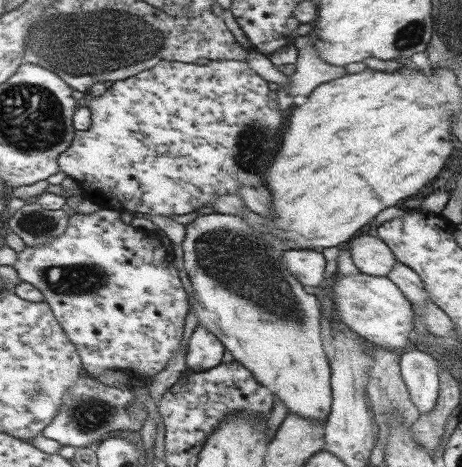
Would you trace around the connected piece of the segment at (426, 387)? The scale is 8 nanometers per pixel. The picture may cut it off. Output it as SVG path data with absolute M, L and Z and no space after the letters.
M415 348L400 353L400 357L400 372L413 404L421 415L430 413L437 406L439 398L438 360L426 351Z

